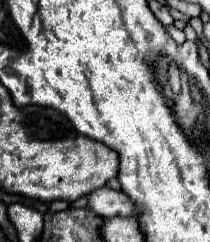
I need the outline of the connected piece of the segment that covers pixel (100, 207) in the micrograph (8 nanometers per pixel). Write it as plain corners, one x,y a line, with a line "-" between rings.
97,188
95,192
87,194
87,208
101,218
113,218
113,216
135,216
135,206
123,192
111,190
111,188

